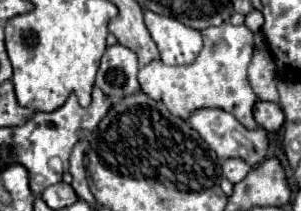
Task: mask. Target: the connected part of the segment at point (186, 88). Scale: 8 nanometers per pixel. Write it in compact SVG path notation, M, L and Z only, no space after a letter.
M221 23L217 27L207 27L203 33L203 51L195 59L195 63L185 67L171 67L163 61L153 61L139 69L141 91L145 91L151 99L163 101L173 115L181 119L189 119L189 115L201 107L219 107L223 111L233 113L241 125L247 129L259 129L253 119L253 105L257 97L249 87L247 67L253 57L253 33L245 25Z

